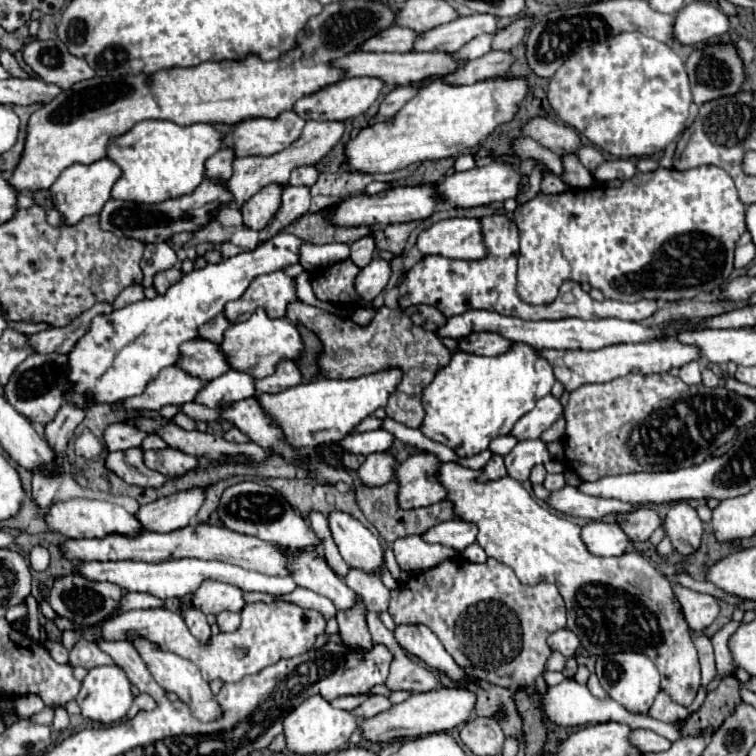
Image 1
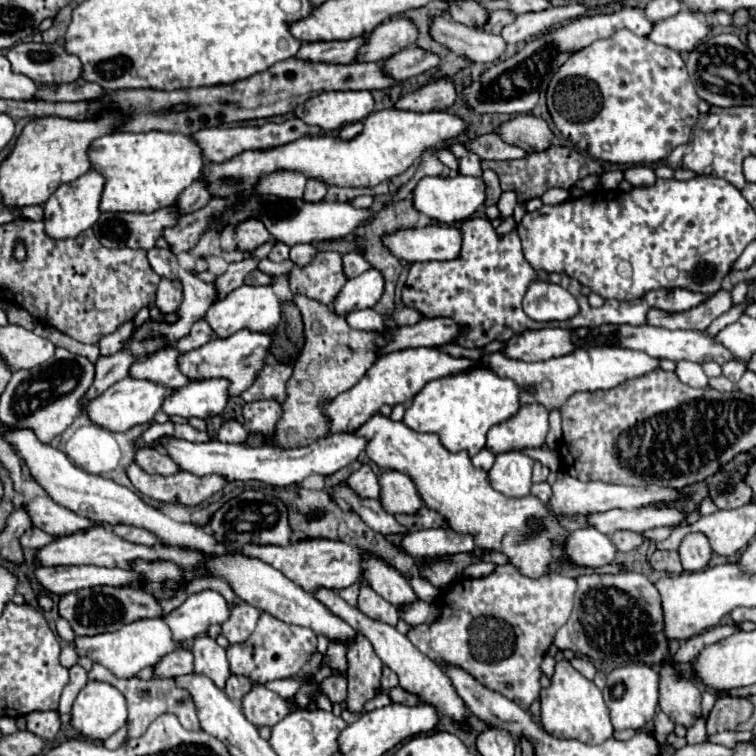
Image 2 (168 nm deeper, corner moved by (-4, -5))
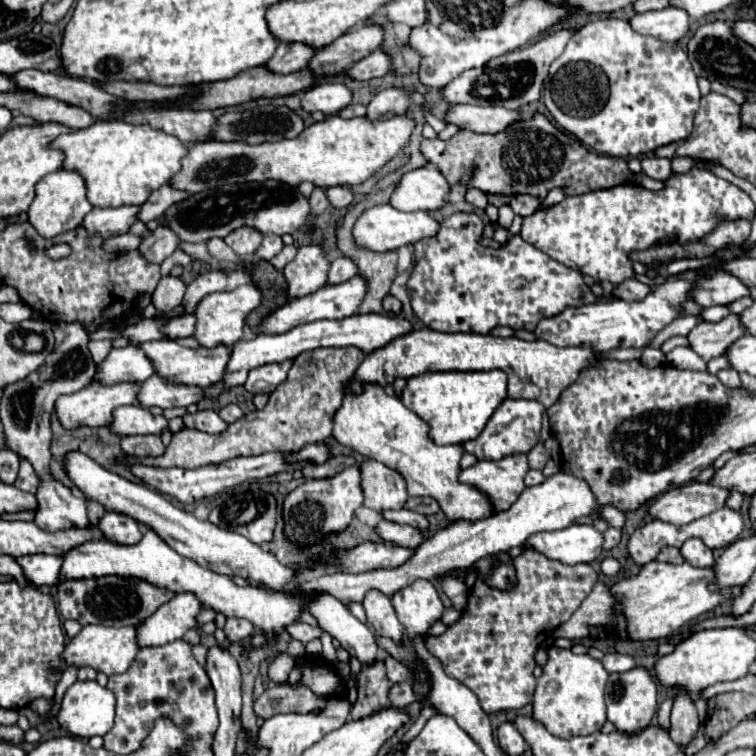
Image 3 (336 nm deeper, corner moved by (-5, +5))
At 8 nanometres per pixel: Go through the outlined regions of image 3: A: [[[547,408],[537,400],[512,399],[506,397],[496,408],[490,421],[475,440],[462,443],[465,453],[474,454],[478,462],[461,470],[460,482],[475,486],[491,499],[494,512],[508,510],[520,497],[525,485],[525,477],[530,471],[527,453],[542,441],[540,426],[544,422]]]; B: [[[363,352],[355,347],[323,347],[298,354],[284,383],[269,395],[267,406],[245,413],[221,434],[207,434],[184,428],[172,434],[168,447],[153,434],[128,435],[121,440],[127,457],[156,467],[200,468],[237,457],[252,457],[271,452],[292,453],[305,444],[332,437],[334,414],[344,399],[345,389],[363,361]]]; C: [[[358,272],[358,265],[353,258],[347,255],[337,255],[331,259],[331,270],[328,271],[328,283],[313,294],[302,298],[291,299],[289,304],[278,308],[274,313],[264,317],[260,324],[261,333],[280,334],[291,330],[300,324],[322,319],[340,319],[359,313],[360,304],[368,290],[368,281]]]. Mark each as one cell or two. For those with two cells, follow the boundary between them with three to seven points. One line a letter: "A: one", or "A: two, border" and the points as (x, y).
A: two, border (526, 454), (516, 452), (504, 455), (499, 459), (478, 460)
B: two, border (166, 447), (159, 456), (138, 457), (136, 459)
C: two, border (357, 273), (343, 281), (327, 283)

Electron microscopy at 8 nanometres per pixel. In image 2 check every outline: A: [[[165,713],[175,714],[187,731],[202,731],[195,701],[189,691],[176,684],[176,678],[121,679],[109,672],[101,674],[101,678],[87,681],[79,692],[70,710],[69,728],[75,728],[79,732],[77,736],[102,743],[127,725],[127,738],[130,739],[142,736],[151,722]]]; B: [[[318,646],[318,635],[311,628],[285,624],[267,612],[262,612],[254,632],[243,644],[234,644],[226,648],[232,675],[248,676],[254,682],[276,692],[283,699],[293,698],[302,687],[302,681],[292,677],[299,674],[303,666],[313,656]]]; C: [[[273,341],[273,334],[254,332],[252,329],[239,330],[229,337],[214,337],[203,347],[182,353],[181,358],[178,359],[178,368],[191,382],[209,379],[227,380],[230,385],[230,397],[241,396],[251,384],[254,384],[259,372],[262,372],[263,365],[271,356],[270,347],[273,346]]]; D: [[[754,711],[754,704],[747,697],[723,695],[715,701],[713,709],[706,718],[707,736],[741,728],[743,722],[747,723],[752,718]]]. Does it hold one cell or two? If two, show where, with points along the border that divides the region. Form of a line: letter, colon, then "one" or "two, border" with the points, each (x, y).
A: two, border (95, 680), (110, 683), (122, 694), (126, 702), (126, 724)
B: two, border (291, 678), (281, 677), (266, 681), (263, 684)
C: one
D: one

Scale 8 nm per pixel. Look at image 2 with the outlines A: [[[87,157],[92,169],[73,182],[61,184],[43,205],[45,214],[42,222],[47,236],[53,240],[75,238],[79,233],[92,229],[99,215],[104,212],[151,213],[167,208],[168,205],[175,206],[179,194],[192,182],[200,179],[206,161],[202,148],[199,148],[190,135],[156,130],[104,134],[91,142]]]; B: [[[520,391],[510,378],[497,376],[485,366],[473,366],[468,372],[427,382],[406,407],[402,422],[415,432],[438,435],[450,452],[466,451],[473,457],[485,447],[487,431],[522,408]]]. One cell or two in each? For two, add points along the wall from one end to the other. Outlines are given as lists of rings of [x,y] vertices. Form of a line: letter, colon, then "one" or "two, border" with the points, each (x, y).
A: two, border (91, 169), (98, 171), (104, 179), (98, 205), (101, 213)
B: one

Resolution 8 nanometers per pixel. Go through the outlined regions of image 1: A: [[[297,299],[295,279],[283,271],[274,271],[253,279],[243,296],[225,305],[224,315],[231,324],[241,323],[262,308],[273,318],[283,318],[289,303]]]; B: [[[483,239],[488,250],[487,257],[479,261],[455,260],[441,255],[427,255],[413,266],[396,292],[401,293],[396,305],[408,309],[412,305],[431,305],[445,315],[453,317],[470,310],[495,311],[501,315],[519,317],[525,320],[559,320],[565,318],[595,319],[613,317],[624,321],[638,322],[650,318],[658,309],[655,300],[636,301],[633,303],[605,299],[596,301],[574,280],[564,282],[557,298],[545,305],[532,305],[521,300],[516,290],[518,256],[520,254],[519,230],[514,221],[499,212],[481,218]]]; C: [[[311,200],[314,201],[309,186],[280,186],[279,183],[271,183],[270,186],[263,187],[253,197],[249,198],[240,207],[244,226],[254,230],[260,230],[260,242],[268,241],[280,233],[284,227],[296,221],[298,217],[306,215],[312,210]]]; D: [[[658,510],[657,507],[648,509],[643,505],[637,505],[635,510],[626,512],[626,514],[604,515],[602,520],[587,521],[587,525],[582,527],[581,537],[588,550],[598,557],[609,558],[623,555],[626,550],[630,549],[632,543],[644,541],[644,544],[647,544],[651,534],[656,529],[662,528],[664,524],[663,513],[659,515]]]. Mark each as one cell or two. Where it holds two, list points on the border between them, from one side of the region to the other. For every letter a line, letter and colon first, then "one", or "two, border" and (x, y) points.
A: one
B: one
C: two, border (286, 186), (281, 196), (280, 205), (268, 220), (268, 223), (260, 230)
D: two, border (601, 521), (617, 522), (626, 532), (631, 543)

